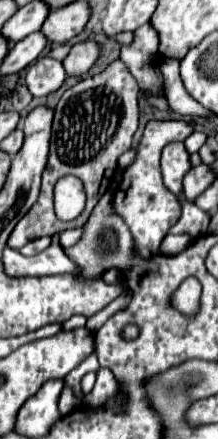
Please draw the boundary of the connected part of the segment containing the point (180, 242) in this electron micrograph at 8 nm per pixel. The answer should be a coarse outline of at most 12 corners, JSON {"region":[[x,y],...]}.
{"region":[[189,234],[167,236],[161,254],[179,254],[189,244]]}

